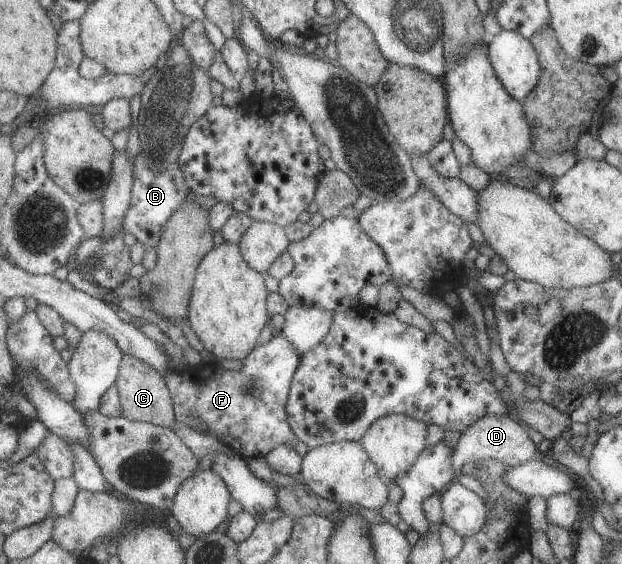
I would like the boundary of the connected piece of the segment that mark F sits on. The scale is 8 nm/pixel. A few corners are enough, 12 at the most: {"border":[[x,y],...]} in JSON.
{"border":[[273,335],[240,370],[167,373],[179,422],[248,459],[297,447],[302,356]]}

